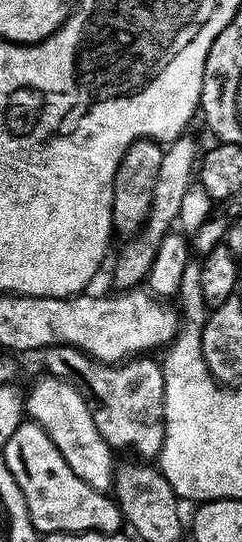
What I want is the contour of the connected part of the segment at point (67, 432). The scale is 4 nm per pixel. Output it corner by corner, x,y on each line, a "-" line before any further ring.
41,377
35,380
34,387
25,395
25,413
37,426
44,428
44,432
48,432
52,444
56,444
60,456
64,456
68,468
72,468
72,472
76,472
84,484
94,490
109,491
114,485
115,455
104,436
100,436
100,428
96,428
96,420
92,420
92,412
88,412
84,396
80,396
80,392
76,392
76,388
64,380

